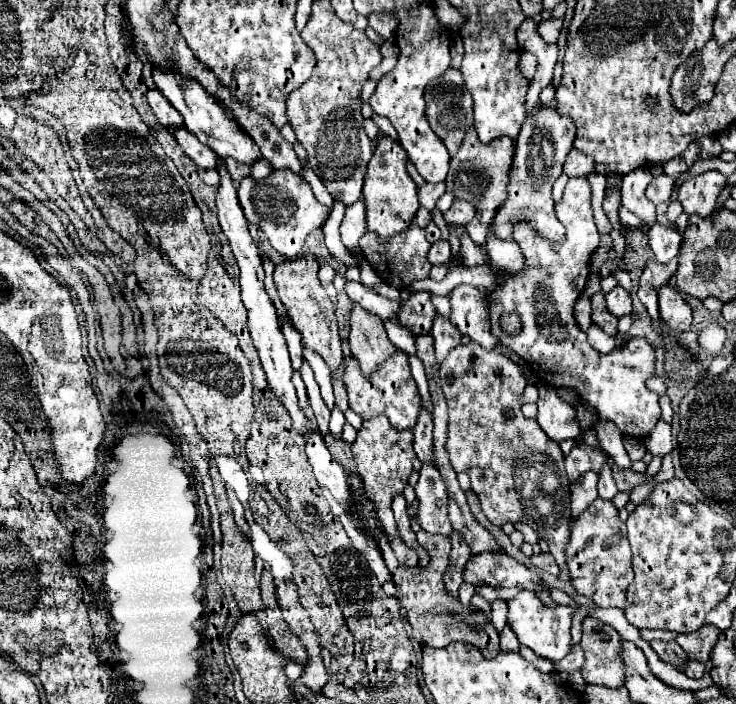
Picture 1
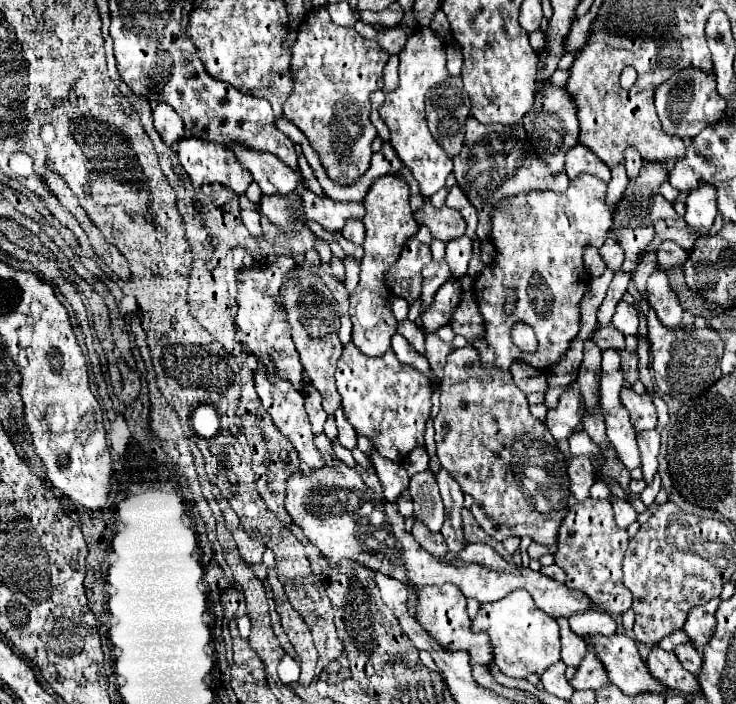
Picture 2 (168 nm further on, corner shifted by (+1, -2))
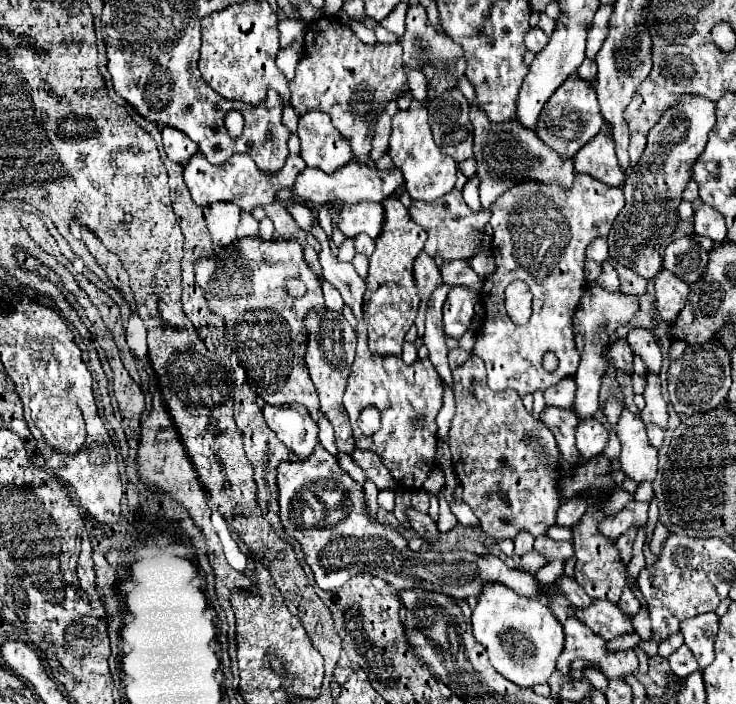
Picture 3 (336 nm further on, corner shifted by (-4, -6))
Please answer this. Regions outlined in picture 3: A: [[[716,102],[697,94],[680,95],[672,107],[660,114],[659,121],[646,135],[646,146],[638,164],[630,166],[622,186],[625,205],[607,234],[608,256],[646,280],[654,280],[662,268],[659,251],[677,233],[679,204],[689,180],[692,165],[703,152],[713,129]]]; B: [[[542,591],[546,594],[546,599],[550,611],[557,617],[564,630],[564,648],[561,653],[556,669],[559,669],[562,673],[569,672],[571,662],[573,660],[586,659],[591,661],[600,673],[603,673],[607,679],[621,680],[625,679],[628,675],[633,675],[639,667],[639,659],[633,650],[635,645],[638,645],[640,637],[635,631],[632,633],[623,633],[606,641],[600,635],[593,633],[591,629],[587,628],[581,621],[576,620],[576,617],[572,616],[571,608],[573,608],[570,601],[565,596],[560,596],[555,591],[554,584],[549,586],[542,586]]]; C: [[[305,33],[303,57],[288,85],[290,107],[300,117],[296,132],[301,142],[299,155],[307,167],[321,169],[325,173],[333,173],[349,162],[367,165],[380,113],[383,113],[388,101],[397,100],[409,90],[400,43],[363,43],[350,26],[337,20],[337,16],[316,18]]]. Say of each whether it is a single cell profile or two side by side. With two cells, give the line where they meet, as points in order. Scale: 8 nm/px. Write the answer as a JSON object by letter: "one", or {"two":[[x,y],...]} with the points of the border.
{"A":"one","B":{"two":[[608,642],[607,645],[611,649],[632,649]]},"C":{"two":[[300,118],[310,110],[324,112],[350,147],[352,161]]}}

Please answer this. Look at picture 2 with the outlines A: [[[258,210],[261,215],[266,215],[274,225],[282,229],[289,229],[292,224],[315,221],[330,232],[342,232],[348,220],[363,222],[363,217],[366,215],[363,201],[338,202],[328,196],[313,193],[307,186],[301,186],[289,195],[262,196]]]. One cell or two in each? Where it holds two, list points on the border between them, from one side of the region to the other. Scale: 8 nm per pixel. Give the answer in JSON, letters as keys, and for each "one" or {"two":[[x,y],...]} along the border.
{"A":"one"}

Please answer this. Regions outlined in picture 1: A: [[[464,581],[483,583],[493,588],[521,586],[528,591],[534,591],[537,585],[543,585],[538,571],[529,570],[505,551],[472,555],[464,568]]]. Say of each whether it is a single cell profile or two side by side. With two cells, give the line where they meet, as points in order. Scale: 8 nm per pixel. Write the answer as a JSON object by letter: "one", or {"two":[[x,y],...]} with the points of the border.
{"A":"one"}

